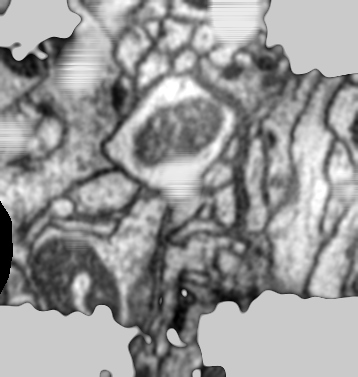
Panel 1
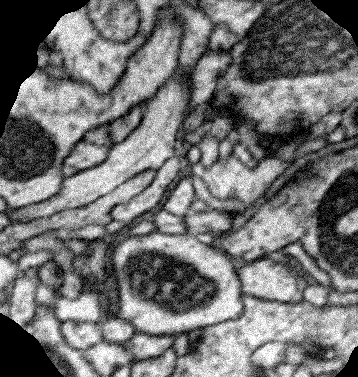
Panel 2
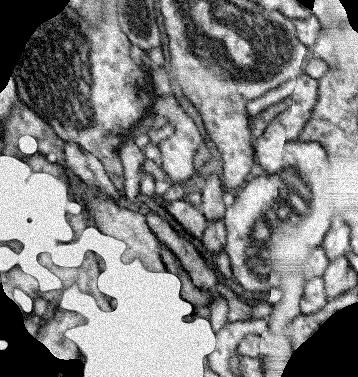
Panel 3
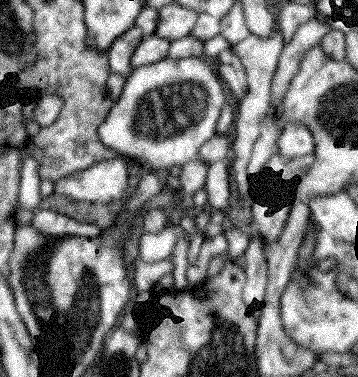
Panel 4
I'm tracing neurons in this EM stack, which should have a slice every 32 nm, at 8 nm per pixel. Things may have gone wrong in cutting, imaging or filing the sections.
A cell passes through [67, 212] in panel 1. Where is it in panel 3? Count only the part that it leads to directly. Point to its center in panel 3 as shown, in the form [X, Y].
[315, 68]

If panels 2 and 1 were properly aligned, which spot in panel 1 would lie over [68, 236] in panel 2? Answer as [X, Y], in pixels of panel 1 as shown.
[280, 92]

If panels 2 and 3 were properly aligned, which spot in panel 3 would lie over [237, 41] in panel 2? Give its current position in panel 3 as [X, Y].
[51, 129]

